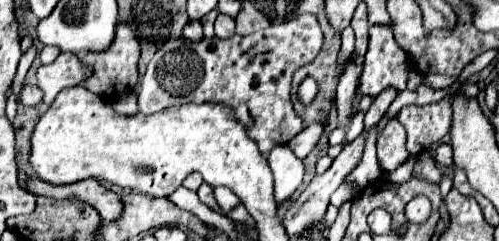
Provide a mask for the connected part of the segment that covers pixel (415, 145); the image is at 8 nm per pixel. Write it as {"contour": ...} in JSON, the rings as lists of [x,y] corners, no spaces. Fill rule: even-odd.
{"contour":[[[446,95],[431,105],[407,105],[399,111],[397,119],[407,129],[407,149],[411,155],[429,149],[429,145],[439,143],[449,133],[452,115],[449,100]]]}

